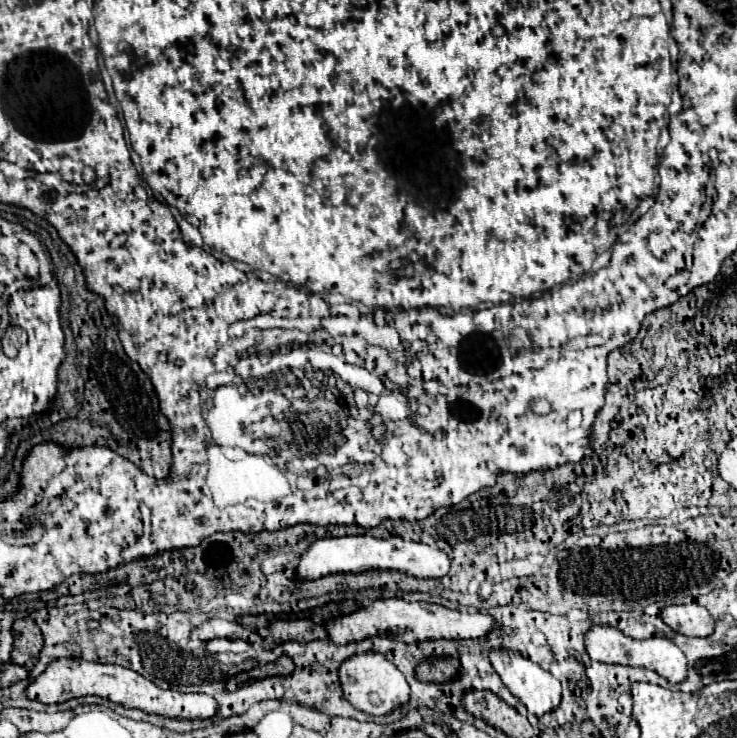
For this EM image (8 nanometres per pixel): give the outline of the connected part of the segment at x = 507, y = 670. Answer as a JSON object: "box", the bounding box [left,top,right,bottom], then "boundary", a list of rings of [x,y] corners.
{"box":[489,648,561,714],"boundary":[[[495,648],[489,652],[489,660],[495,668],[495,672],[501,676],[503,684],[509,688],[509,692],[513,696],[517,696],[531,714],[545,714],[553,708],[557,708],[557,704],[561,702],[561,684],[557,678],[551,676],[551,672],[543,670],[539,664],[531,662],[529,658],[525,658],[523,654],[519,654],[517,650],[507,650],[507,648]]]}

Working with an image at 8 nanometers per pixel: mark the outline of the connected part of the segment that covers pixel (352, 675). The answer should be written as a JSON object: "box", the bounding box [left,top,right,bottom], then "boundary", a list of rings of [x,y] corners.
{"box":[339,650,409,716],"boundary":[[[375,650],[357,652],[357,654],[349,656],[339,668],[339,682],[341,682],[345,698],[357,710],[363,710],[373,716],[389,714],[391,710],[395,710],[397,706],[401,706],[409,700],[409,684],[407,684],[405,676],[397,670],[397,666],[393,662],[389,662],[383,654],[379,654]]]}

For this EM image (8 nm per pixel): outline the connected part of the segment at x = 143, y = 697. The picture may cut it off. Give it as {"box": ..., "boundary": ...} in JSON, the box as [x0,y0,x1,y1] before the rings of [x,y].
{"box":[25,658,217,718],"boundary":[[[59,658],[53,660],[47,670],[37,676],[25,690],[29,700],[37,700],[43,704],[59,704],[79,696],[103,696],[111,702],[119,702],[127,708],[141,708],[145,712],[161,714],[161,716],[177,716],[177,718],[209,718],[217,710],[217,702],[213,696],[207,694],[177,694],[173,690],[161,690],[151,680],[143,678],[141,674],[123,668],[123,666],[109,666],[101,662],[89,662],[83,658]]]}

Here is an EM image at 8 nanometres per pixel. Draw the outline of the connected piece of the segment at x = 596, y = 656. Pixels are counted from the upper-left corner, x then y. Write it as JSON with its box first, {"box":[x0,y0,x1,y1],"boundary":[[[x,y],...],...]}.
{"box":[585,624,687,682],"boundary":[[[595,624],[585,632],[585,648],[591,660],[607,662],[607,664],[623,664],[623,666],[641,666],[665,676],[669,682],[681,682],[687,674],[687,658],[685,654],[667,638],[649,638],[635,640],[625,636],[619,628],[609,624]]]}

